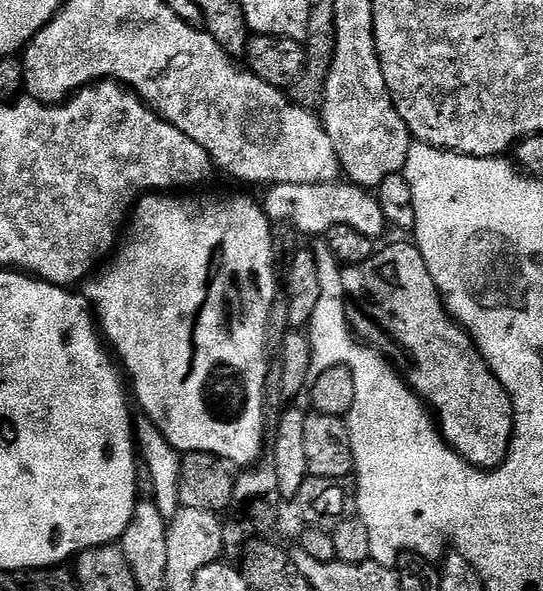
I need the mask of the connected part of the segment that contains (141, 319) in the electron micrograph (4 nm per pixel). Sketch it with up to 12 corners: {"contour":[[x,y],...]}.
{"contour":[[147,194],[81,285],[182,454],[263,455],[272,221]]}

